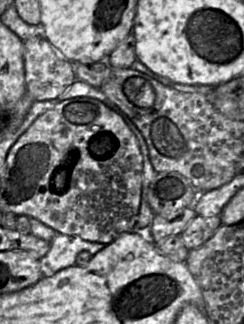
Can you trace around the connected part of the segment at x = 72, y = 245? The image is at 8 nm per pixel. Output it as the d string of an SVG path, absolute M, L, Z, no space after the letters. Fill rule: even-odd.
M57 233L50 242L48 253L41 258L43 275L43 265L47 265L54 273L73 266L76 258L82 251L88 251L92 255L97 254L107 244L91 242L82 239L77 235L65 235Z

